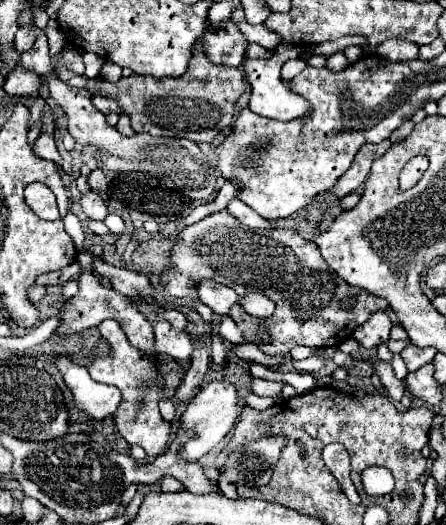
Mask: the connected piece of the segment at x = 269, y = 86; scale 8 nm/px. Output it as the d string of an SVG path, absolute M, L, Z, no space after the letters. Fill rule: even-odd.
M280 44L274 52L272 58L268 60L258 60L258 58L244 58L242 62L242 72L246 74L250 86L252 86L252 94L250 94L250 110L258 116L266 116L266 118L274 118L274 120L294 120L300 118L304 114L310 112L310 106L304 98L296 96L290 92L290 88L282 82L280 78L280 68L288 58L296 58L300 56L300 48L298 46L288 46L288 44Z

